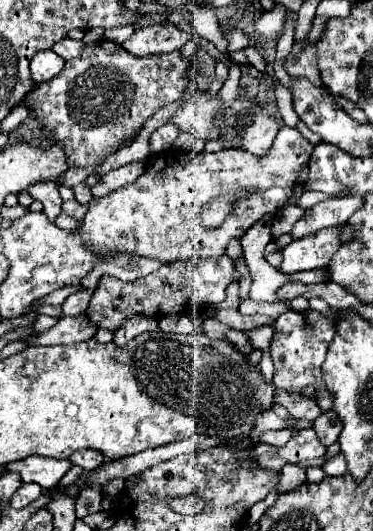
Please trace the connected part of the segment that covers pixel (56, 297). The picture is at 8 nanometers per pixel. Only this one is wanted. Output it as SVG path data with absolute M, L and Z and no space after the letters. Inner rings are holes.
M82 285L78 286L65 286L63 288L60 288L47 296L35 301L30 309L29 312L37 311L38 308L40 308L43 305L49 304L49 305L62 305L64 300L70 296L70 294L74 294L76 292L79 292L80 290L83 290Z

